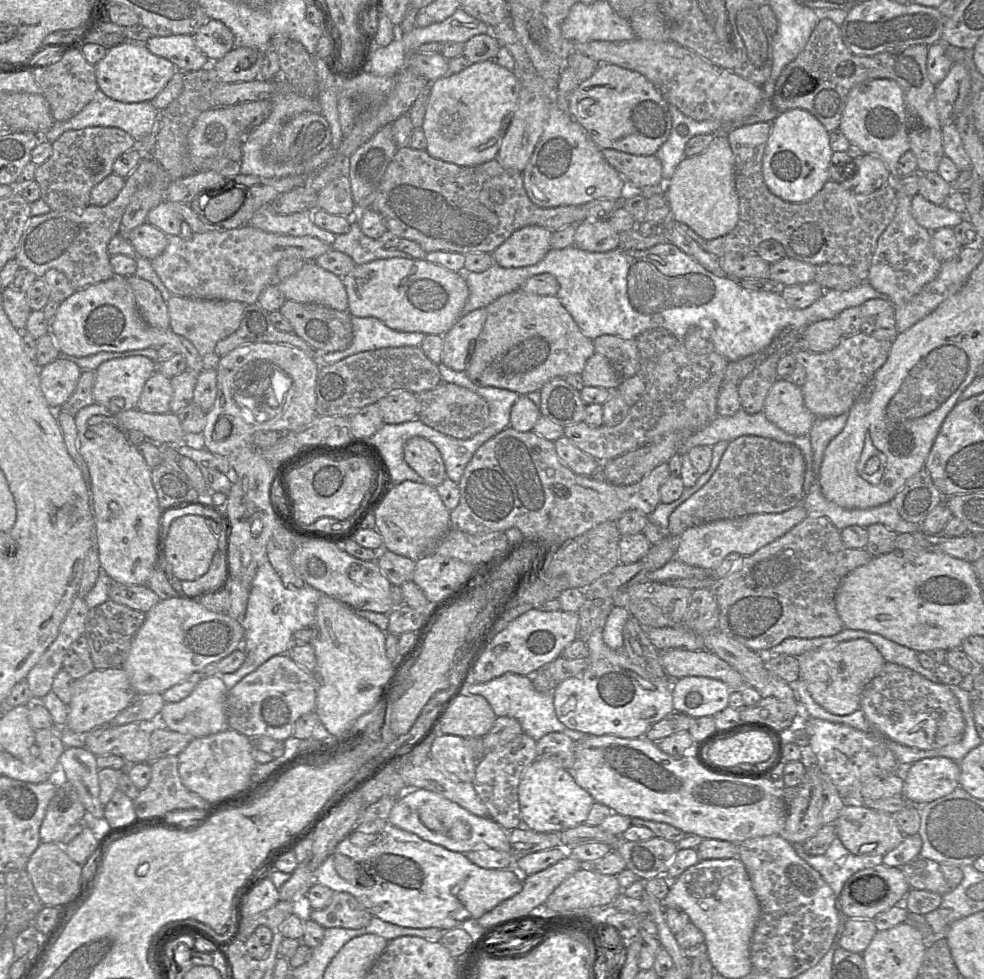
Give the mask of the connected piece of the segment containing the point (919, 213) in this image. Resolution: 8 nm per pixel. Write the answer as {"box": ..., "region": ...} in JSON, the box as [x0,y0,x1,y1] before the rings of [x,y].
{"box":[911,193,967,233],"region":[[[918,193],[912,196],[911,208],[917,223],[931,233],[940,228],[952,228],[967,218],[954,210],[933,204]]]}

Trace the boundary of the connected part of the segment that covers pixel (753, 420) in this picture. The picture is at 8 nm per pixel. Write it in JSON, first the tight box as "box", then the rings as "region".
{"box":[678,408,814,495],"region":[[[741,408],[733,416],[717,416],[717,418],[715,418],[712,421],[712,423],[710,423],[707,427],[693,433],[690,437],[688,437],[683,442],[682,449],[678,454],[688,453],[688,451],[695,446],[707,445],[712,447],[719,441],[725,440],[727,442],[731,442],[734,439],[745,435],[760,436],[763,438],[773,439],[778,442],[791,443],[797,446],[801,450],[806,463],[805,478],[803,483],[804,495],[809,491],[814,480],[813,451],[812,451],[809,435],[796,436],[785,432],[784,430],[780,429],[778,426],[770,422],[766,418],[763,411],[758,412],[756,414],[748,414]]]}

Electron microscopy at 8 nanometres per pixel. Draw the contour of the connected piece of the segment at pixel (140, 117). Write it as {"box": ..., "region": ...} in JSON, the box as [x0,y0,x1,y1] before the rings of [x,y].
{"box":[42,88,158,143],"region":[[[99,88],[93,99],[75,116],[67,121],[55,121],[52,128],[42,138],[50,143],[55,142],[68,130],[80,130],[88,127],[115,127],[124,130],[138,143],[153,133],[153,124],[158,116],[158,110],[150,101],[139,103],[123,103],[106,96]]]}

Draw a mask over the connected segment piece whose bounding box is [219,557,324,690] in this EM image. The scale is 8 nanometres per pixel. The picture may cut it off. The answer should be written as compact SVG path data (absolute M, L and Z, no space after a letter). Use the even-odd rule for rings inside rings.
M268 557L258 567L250 586L245 615L241 620L244 628L244 639L241 648L245 652L244 663L233 673L219 674L228 690L242 678L255 671L260 665L276 655L288 654L292 649L292 638L298 630L310 627L315 621L316 608L322 592L307 585L290 590L283 584Z

